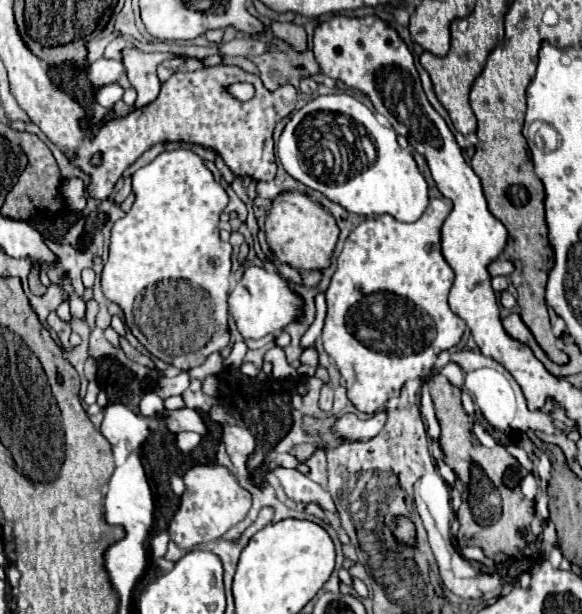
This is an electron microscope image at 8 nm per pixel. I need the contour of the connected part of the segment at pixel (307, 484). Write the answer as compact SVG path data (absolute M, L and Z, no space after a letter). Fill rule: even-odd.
M276 466L276 468L270 470L270 474L274 474L282 482L282 486L284 486L290 500L302 502L302 504L314 502L320 508L324 508L326 512L338 514L330 492L324 486L320 486L320 484L312 482L310 478L306 478L304 474L300 474L298 470L288 470L288 468L278 468Z

